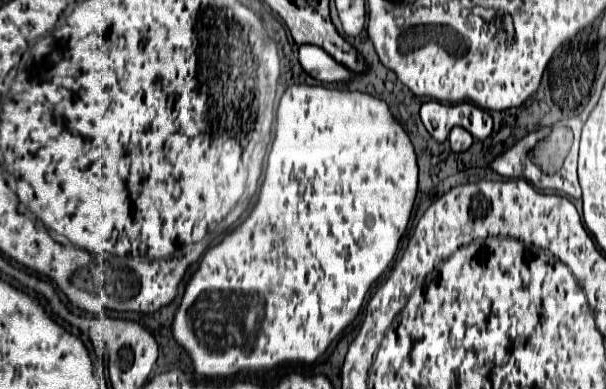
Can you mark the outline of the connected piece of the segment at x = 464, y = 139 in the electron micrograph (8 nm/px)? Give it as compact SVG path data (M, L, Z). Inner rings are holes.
M455 126L455 128L451 130L451 134L449 134L449 142L451 142L453 152L463 152L463 150L467 150L467 148L471 146L473 136L471 136L465 128Z

